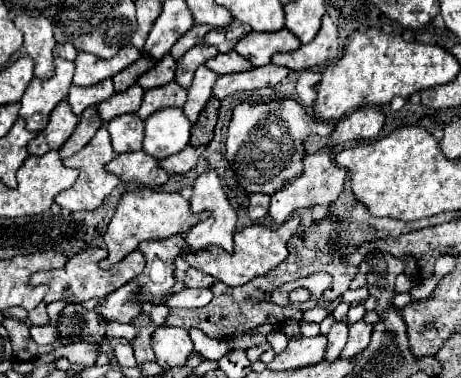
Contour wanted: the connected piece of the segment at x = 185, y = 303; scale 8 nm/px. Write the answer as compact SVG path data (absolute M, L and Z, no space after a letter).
M181 289L179 293L167 295L163 299L163 305L167 307L181 307L181 309L197 309L205 307L211 301L211 291L209 289Z

